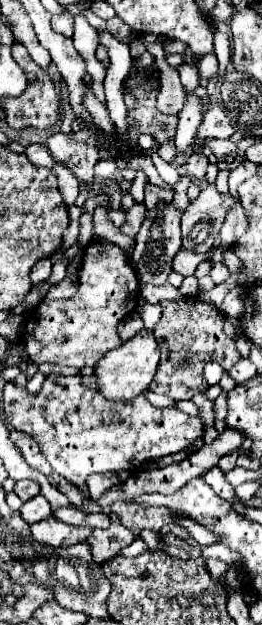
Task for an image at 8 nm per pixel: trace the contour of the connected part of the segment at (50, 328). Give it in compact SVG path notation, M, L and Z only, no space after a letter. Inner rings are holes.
M93 240L83 252L77 294L69 300L43 300L33 316L29 316L23 330L29 358L35 364L53 362L77 368L95 366L109 350L123 344L117 334L117 324L137 308L137 300L139 280L131 262L127 262L127 256L107 240ZM97 246L111 246L109 256L105 256L105 250L95 250Z

